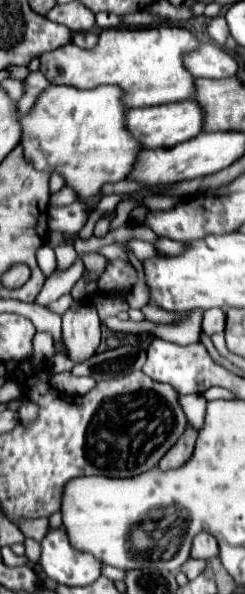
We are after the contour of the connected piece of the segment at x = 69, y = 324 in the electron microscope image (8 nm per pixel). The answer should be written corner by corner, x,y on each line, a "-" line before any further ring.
75,306
63,314
63,342
75,364
89,360
101,344
101,322
93,306

